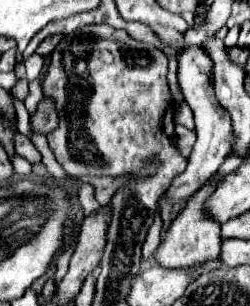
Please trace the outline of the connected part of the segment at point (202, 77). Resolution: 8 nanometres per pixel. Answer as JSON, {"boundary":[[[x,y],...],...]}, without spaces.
{"boundary":[[[196,45],[186,47],[186,53],[182,53],[178,57],[178,81],[180,81],[184,99],[190,105],[192,113],[194,113],[196,143],[194,143],[192,153],[188,157],[186,171],[180,173],[180,175],[176,175],[176,179],[172,181],[172,187],[166,191],[168,199],[162,201],[162,221],[164,221],[162,231],[166,231],[168,221],[172,221],[176,217],[176,213],[184,207],[182,199],[188,199],[192,193],[196,193],[218,171],[218,167],[224,163],[226,155],[232,151],[234,139],[232,139],[230,119],[228,119],[228,113],[222,107],[218,107],[218,103],[216,103],[214,89],[212,89],[212,83],[208,79],[208,71],[210,71],[210,59]]]}

